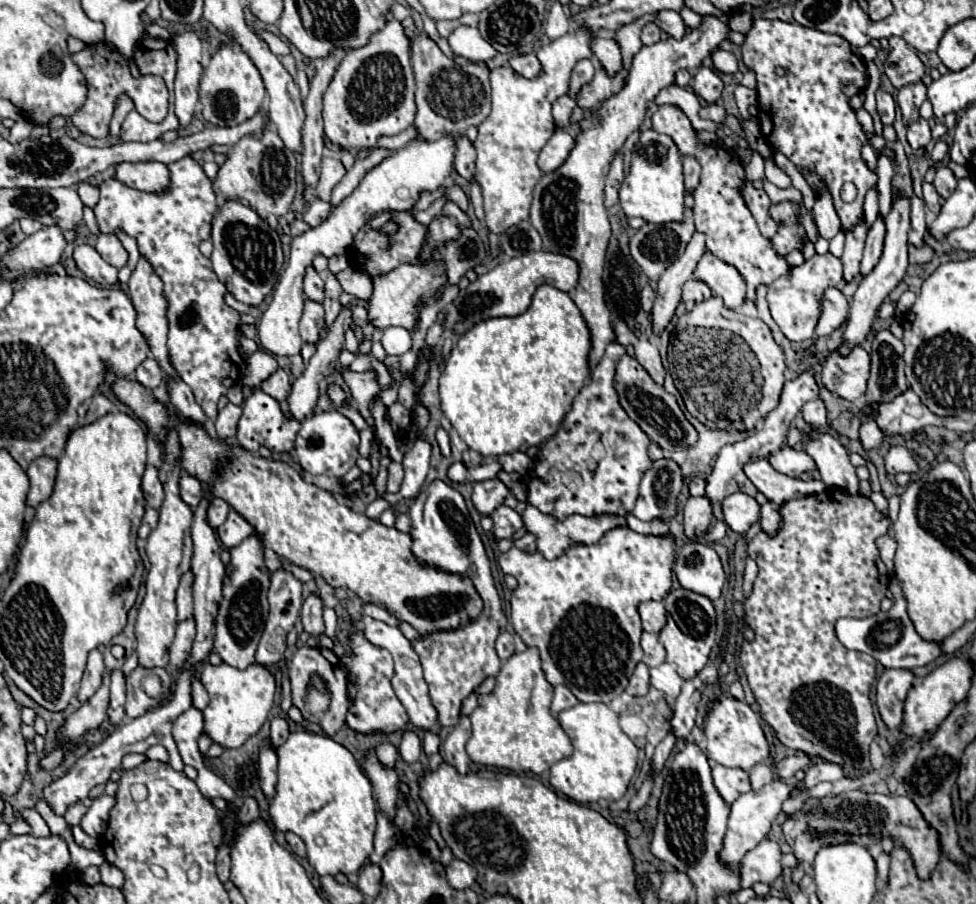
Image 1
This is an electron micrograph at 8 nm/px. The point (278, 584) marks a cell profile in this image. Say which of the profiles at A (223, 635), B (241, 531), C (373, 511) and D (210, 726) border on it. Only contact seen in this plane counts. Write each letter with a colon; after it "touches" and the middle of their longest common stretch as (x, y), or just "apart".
A: touches (266, 619)
B: apart
C: apart
D: touches (261, 664)

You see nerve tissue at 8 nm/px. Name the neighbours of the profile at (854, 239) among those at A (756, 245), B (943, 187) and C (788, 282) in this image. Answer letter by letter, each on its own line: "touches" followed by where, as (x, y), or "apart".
A: apart
B: apart
C: touches (842, 267)

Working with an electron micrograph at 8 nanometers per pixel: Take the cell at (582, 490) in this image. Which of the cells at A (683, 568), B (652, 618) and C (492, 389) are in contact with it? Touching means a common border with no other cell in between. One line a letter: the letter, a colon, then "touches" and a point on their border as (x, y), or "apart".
A: apart
B: apart
C: touches (570, 409)

